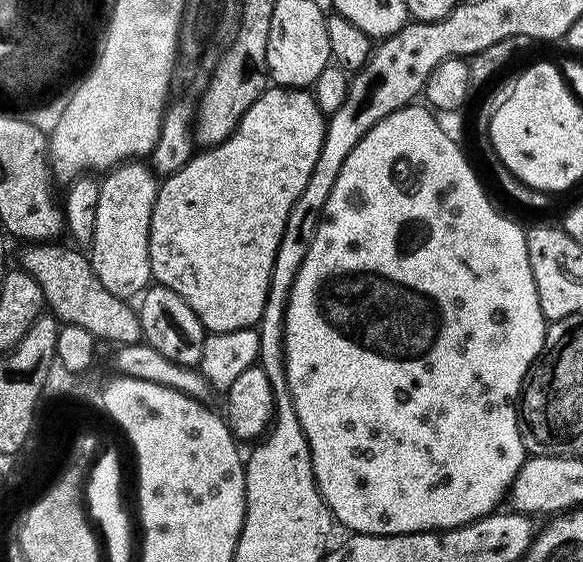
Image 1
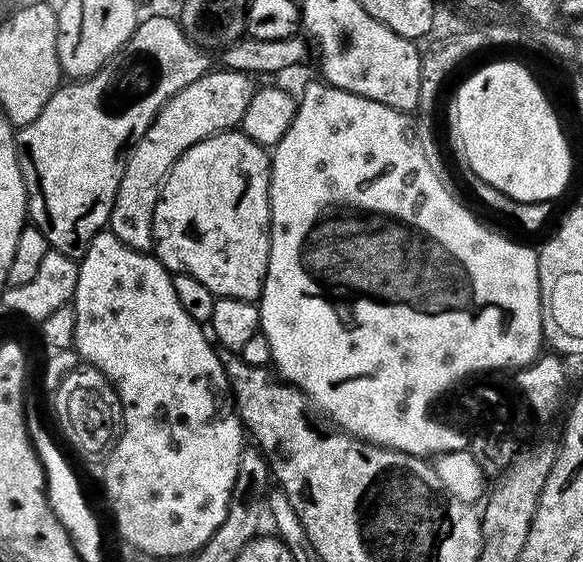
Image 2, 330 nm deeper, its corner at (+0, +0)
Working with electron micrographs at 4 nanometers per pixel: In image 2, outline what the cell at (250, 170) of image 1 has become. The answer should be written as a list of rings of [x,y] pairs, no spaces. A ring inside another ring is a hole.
[[[242,130],[215,132],[210,138],[190,146],[174,162],[164,180],[158,206],[154,210],[154,255],[169,272],[190,274],[198,278],[206,290],[219,298],[242,298],[259,301],[270,258],[272,207],[270,178],[272,161],[265,145],[251,140]]]

